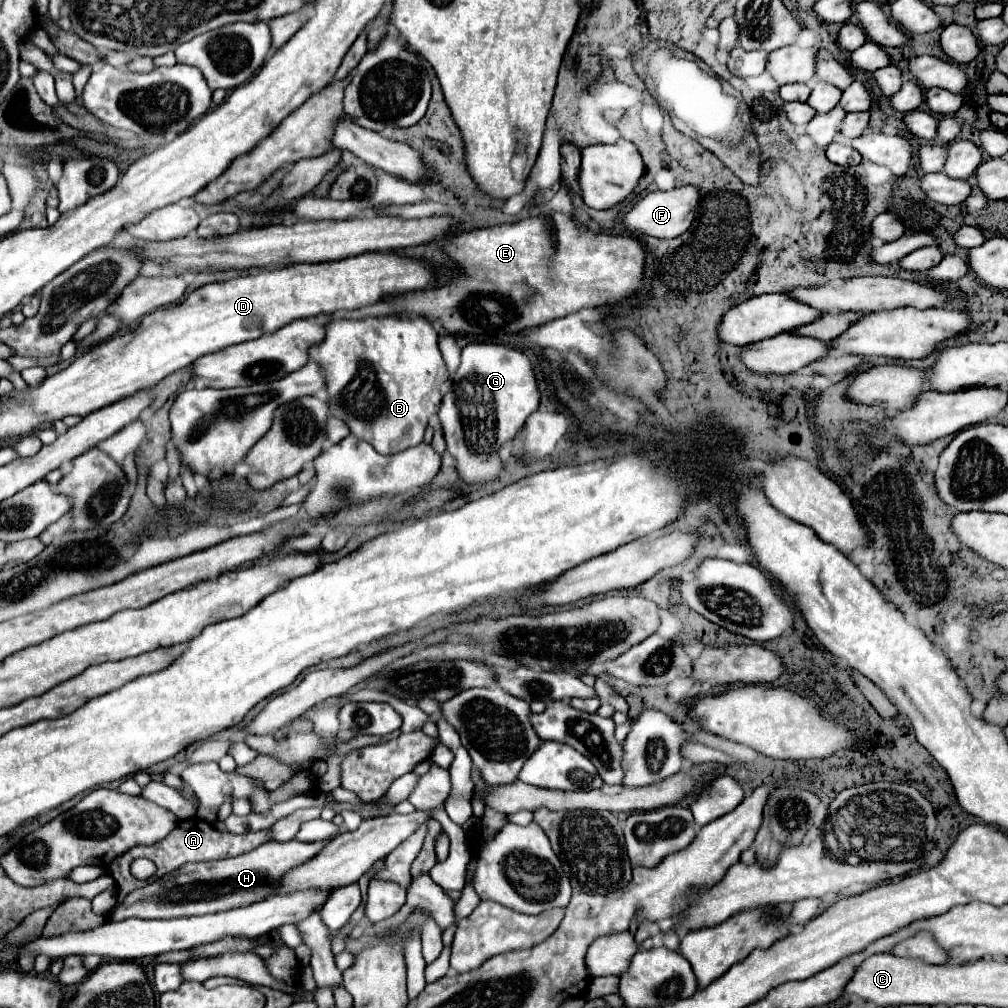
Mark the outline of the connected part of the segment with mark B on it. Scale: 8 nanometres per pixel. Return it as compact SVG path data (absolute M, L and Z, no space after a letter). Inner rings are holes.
M368 316L368 318L338 318L326 324L322 342L310 346L310 358L318 360L326 372L330 414L344 418L352 434L372 444L380 454L400 452L406 446L422 442L424 428L434 412L438 412L448 368L438 350L438 334L430 320L422 316Z

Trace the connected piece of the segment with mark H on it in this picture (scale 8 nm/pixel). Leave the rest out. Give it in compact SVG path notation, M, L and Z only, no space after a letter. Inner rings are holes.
M288 840L288 842L264 842L252 852L246 852L236 858L226 858L226 860L214 860L214 862L190 862L180 866L178 870L162 876L160 880L138 888L130 892L124 902L110 912L104 914L106 922L120 922L126 918L178 918L178 916L200 916L200 914L210 914L210 912L222 912L230 908L238 908L242 904L254 904L256 900L262 900L274 892L274 880L282 876L282 872L288 872L294 868L294 864L300 864L302 860L310 860L314 852L318 852L322 844L302 844L298 840Z

